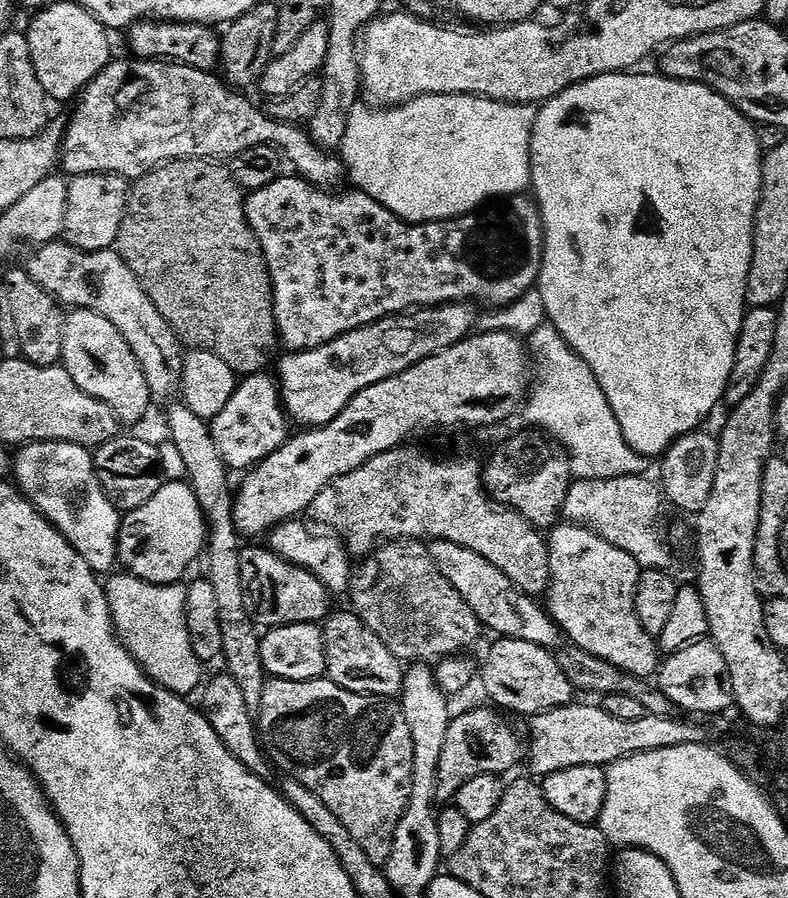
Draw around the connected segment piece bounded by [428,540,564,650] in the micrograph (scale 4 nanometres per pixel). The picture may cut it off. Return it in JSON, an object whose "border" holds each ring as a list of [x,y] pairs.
{"border":[[[449,540],[431,541],[428,549],[439,572],[471,606],[485,629],[490,628],[496,632],[495,635],[503,639],[534,642],[549,650],[559,649],[563,645],[564,635],[543,605],[516,588],[486,558],[482,558],[474,551],[466,550],[465,547],[460,547],[457,543],[452,543]]]}

